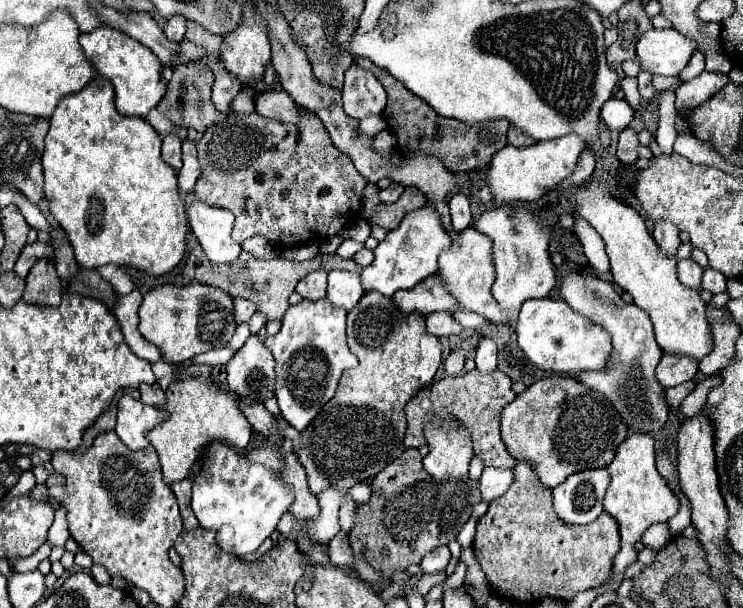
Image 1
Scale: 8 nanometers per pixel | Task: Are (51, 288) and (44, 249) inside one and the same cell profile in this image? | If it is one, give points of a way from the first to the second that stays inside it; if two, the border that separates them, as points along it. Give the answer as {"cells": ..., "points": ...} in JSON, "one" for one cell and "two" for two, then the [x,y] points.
{"cells":"two","points":[[25,279],[37,260],[50,258],[54,261]]}

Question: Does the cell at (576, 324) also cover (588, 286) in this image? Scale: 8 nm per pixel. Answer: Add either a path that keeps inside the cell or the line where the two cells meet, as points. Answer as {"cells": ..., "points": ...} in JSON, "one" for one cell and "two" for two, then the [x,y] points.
{"cells":"two","points":[[562,299],[573,310],[590,318],[592,323],[602,326],[612,337],[613,349],[607,367],[601,371],[576,373],[574,376]]}

